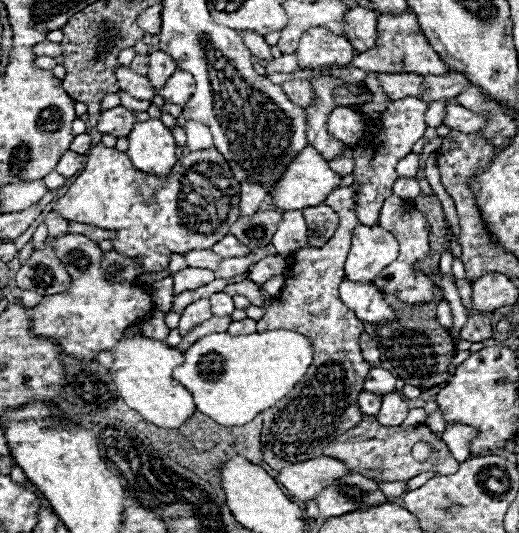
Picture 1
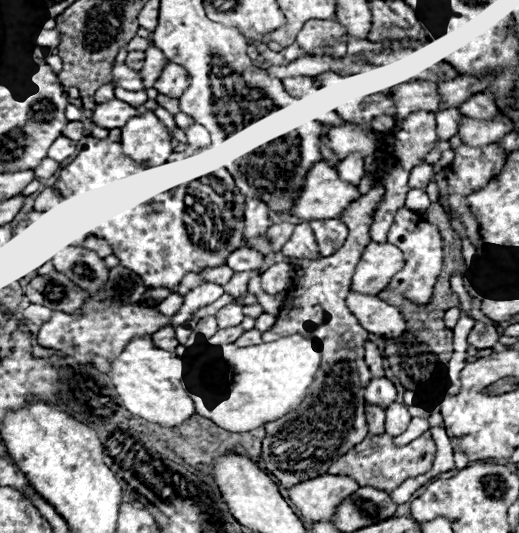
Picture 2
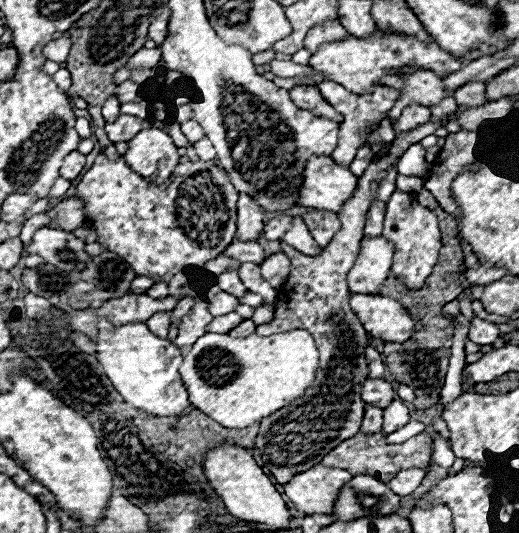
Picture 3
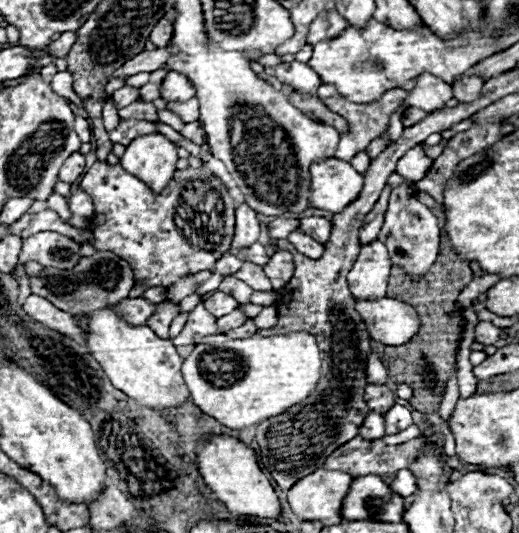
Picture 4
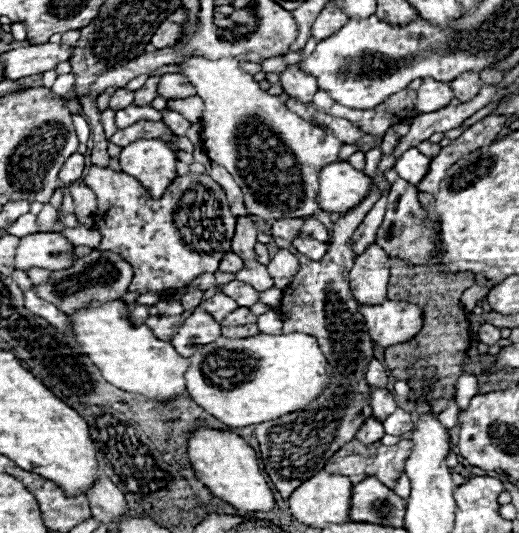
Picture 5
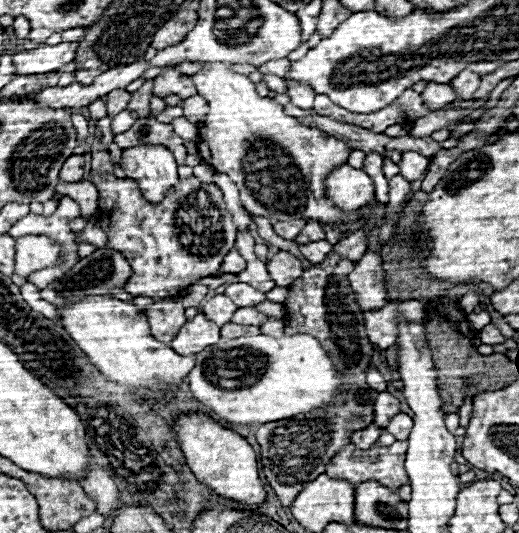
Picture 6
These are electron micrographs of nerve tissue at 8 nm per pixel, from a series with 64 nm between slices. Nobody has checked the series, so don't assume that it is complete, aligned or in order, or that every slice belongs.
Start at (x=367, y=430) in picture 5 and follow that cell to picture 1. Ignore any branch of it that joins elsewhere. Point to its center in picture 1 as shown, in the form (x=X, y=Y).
(x=370, y=402)

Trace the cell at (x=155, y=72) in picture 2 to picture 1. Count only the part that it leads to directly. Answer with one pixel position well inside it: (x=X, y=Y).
(x=162, y=67)

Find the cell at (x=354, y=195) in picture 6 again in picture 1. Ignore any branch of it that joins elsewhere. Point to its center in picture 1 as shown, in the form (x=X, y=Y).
(x=306, y=182)

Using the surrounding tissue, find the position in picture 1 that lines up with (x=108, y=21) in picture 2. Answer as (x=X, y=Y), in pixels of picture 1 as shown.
(x=114, y=31)

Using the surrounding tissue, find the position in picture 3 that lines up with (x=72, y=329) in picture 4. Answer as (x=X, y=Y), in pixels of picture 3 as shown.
(x=72, y=329)

